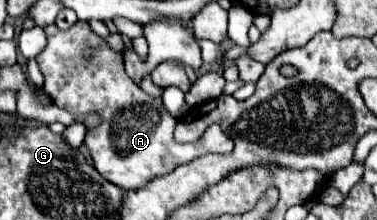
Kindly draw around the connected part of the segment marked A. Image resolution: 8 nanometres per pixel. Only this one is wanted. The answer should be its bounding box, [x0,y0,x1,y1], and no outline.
[35,21,199,189]

